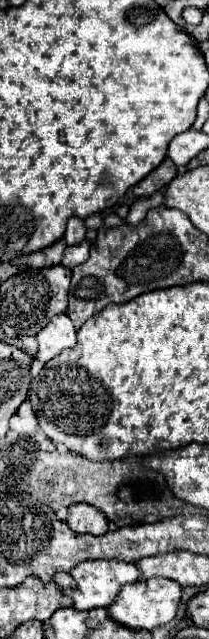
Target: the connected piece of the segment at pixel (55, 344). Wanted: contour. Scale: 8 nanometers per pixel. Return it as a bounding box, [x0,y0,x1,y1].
[37,312,75,362]

